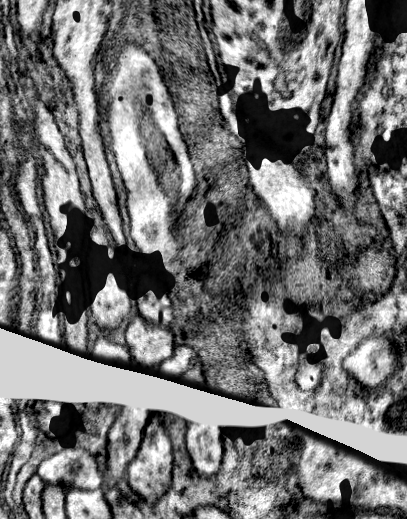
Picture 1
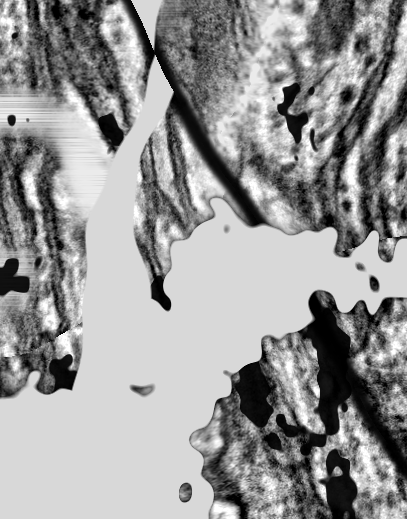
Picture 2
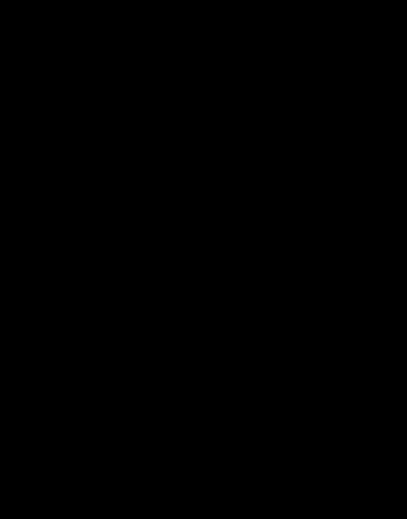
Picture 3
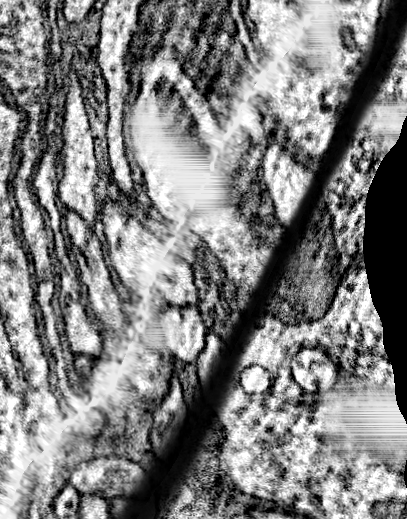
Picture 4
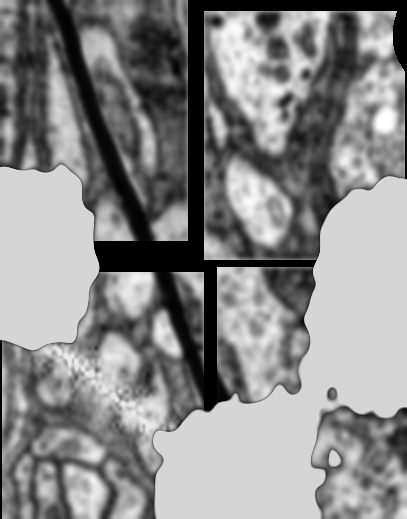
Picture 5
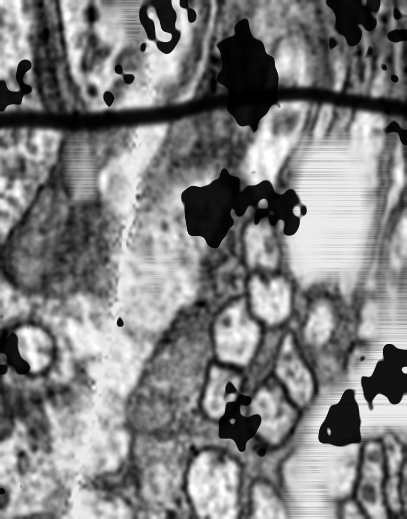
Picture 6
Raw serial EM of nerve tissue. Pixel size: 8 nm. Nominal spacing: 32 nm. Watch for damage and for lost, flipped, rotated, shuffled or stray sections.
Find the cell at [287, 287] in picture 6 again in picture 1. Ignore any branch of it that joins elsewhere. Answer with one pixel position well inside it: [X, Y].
[148, 345]

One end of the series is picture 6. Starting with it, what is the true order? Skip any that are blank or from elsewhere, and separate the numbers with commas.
6, 5, 4, 2, 1

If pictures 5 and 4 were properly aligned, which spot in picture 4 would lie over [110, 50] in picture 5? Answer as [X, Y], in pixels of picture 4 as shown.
[170, 57]

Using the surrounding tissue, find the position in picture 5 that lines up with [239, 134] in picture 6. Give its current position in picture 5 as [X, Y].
[148, 168]

